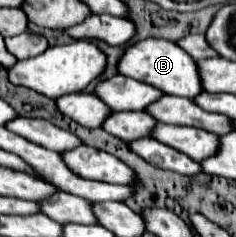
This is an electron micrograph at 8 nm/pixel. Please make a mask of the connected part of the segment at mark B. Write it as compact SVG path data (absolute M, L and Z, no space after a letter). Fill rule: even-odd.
M145 39L145 41L137 41L135 45L131 45L119 61L119 73L133 77L137 81L149 83L165 91L167 95L195 99L199 93L203 93L201 73L199 73L195 59L187 51L183 51L177 43L167 41L167 39Z

